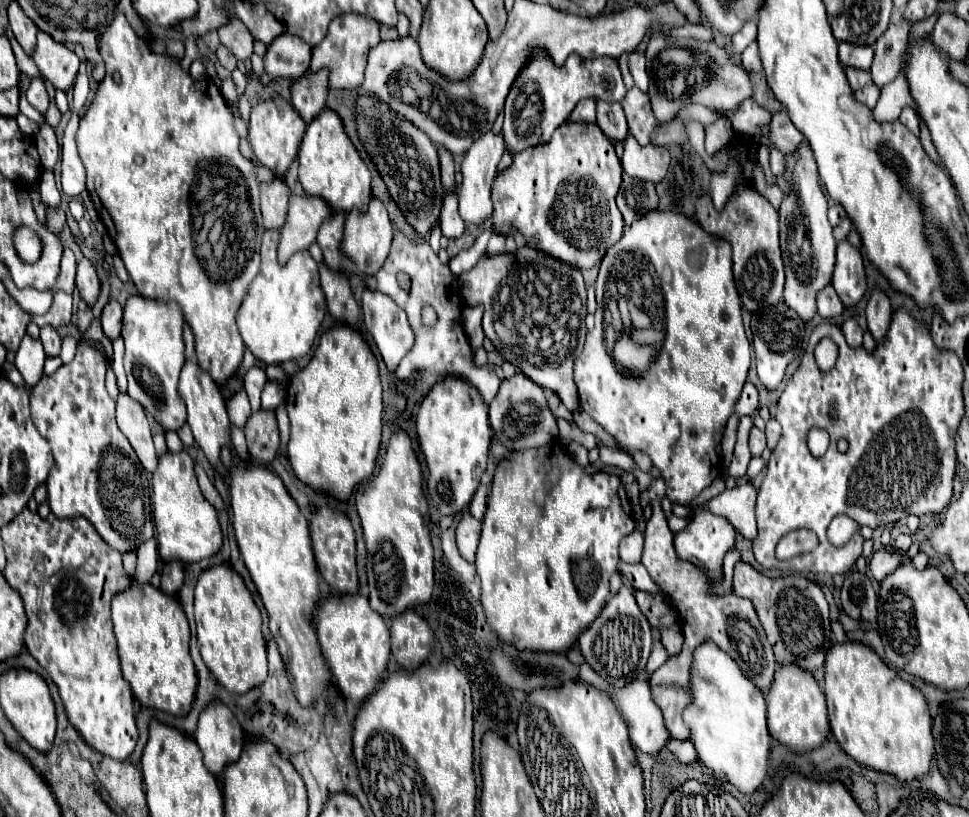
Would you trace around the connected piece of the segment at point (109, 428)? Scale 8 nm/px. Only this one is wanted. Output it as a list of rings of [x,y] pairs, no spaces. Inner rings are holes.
[[[79,341],[75,359],[31,387],[31,419],[49,439],[55,463],[45,481],[51,513],[59,519],[85,517],[119,553],[135,551],[155,535],[149,507],[149,473],[141,467],[115,421],[115,399],[105,389],[107,361],[101,349]]]

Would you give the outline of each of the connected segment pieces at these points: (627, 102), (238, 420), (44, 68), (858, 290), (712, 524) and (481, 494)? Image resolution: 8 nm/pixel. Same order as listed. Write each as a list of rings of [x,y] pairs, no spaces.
[[[633,87],[627,91],[621,105],[629,123],[629,133],[637,139],[639,145],[649,145],[653,127],[657,125],[657,119],[653,117],[653,111],[649,105],[649,95]]]
[[[239,391],[229,403],[227,403],[227,413],[229,413],[229,419],[235,427],[245,427],[249,415],[251,415],[251,407],[249,407],[249,399],[247,399],[247,393],[245,391]]]
[[[43,31],[37,33],[37,47],[33,53],[33,61],[37,63],[41,75],[47,77],[55,85],[55,89],[61,91],[67,91],[73,85],[79,69],[77,55]]]
[[[837,241],[835,271],[833,271],[831,285],[841,297],[841,301],[845,303],[845,307],[857,305],[867,291],[861,251],[847,241]]]
[[[701,511],[701,515],[695,515],[693,521],[683,531],[675,533],[673,543],[675,543],[677,555],[681,555],[683,559],[691,561],[695,567],[705,571],[709,579],[717,581],[723,575],[723,557],[735,545],[735,529],[727,519],[717,517],[709,511]]]
[[[481,483],[479,489],[477,489],[477,493],[475,493],[475,497],[473,497],[473,501],[471,501],[471,505],[469,505],[469,511],[471,511],[471,515],[475,519],[483,519],[483,515],[485,515],[487,493],[489,493],[489,487],[485,483]]]

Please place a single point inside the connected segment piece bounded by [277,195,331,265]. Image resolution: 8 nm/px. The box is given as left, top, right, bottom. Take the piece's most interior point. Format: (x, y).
(303, 213)

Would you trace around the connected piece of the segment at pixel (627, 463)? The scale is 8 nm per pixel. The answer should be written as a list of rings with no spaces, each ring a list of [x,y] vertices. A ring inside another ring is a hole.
[[[601,447],[601,459],[599,459],[603,465],[619,465],[623,469],[635,469],[635,461],[631,455],[623,453],[623,451],[613,451],[609,447]]]

